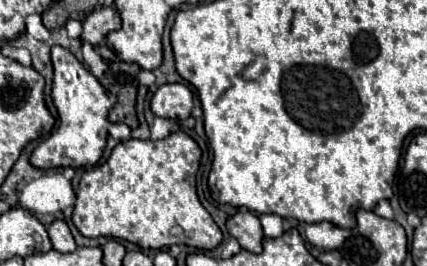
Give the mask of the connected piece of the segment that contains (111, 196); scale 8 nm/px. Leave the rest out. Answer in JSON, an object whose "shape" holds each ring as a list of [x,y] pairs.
{"shape":[[[174,131],[160,141],[128,139],[114,147],[106,163],[88,169],[76,191],[76,205],[72,221],[84,237],[114,237],[132,241],[144,249],[164,249],[172,245],[188,245],[196,249],[216,249],[222,243],[222,231],[202,207],[196,193],[196,173],[200,167],[202,151],[198,143],[184,131]]]}

